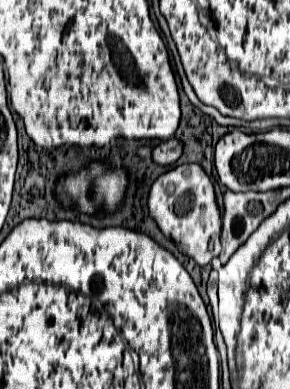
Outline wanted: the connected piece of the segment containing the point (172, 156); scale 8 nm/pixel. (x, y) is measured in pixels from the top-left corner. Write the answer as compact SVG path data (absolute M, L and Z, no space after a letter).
M172 137L168 141L162 141L158 147L154 147L152 159L156 163L160 163L160 165L172 165L172 163L176 163L180 159L182 147L184 147L182 141L176 139L176 137Z

